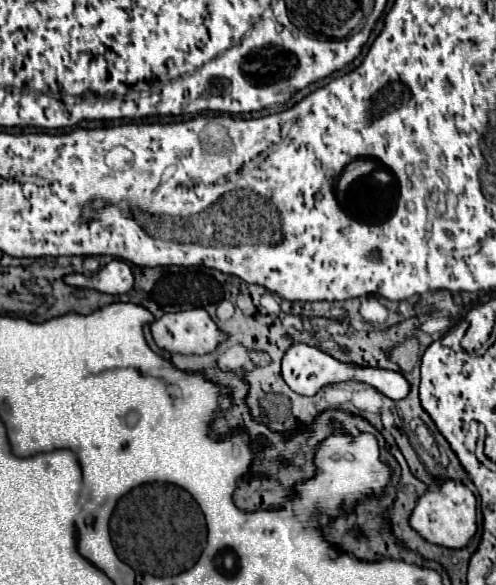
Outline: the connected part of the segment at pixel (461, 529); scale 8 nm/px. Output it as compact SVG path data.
M442 480L442 484L432 490L428 488L418 500L412 510L412 518L408 518L412 530L416 530L426 542L432 542L442 548L460 550L470 544L474 538L478 524L476 524L476 496L462 484L454 480Z

